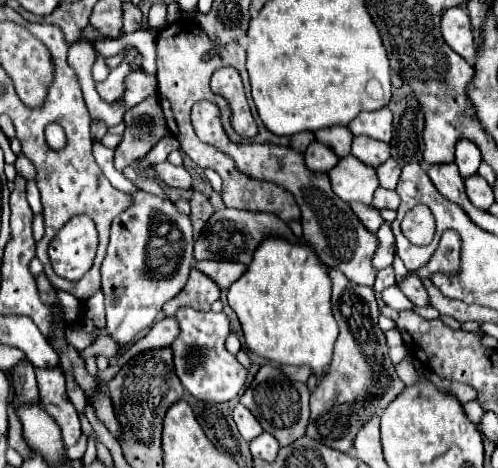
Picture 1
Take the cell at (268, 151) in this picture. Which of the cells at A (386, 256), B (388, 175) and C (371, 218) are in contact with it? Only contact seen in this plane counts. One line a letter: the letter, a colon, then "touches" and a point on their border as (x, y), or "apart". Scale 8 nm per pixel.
A: touches (374, 252)
B: apart
C: touches (360, 220)

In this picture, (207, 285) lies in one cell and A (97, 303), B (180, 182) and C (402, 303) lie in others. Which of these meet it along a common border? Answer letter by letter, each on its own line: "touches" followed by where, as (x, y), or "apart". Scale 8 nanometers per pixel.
A: apart
B: apart
C: apart

